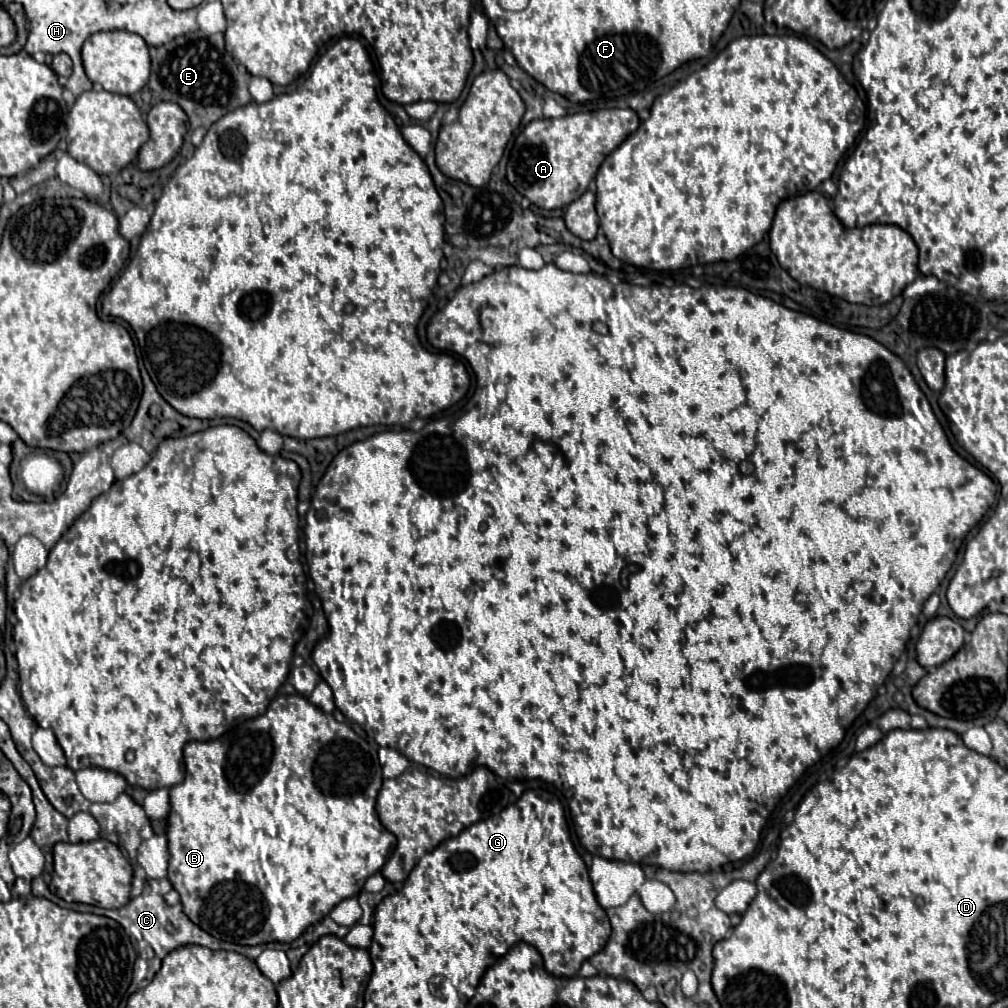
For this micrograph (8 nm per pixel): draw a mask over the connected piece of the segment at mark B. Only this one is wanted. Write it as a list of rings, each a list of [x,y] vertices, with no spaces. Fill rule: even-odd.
[[[279,693],[267,707],[267,711],[255,719],[249,719],[231,731],[213,741],[191,741],[185,745],[185,779],[183,783],[169,789],[169,819],[165,835],[169,839],[169,881],[175,891],[181,895],[183,913],[199,925],[203,931],[221,941],[233,941],[239,945],[259,945],[259,943],[291,943],[295,941],[309,925],[317,923],[329,911],[347,897],[355,897],[365,881],[381,871],[381,867],[391,857],[397,839],[387,831],[375,811],[375,797],[381,789],[383,775],[377,759],[377,749],[371,747],[363,737],[359,737],[349,725],[335,721],[333,715],[323,713],[319,707],[309,703],[303,695]]]

